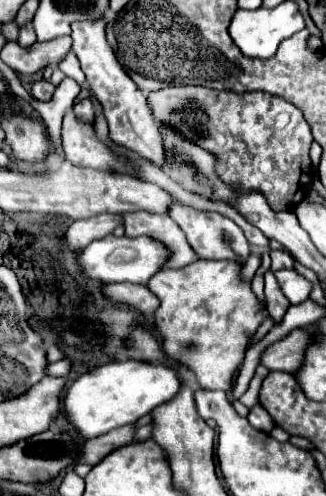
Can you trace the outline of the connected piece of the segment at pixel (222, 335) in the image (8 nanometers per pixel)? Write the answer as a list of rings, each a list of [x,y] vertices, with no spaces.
[[[195,260],[189,266],[183,266],[181,270],[161,270],[155,274],[147,288],[161,300],[161,306],[155,312],[155,328],[163,338],[163,348],[165,354],[187,366],[189,370],[195,372],[201,388],[209,390],[231,389],[231,378],[233,372],[243,364],[245,350],[249,346],[251,336],[257,332],[257,328],[269,318],[267,306],[261,304],[251,290],[251,282],[241,278],[243,264],[233,262],[233,260]]]

